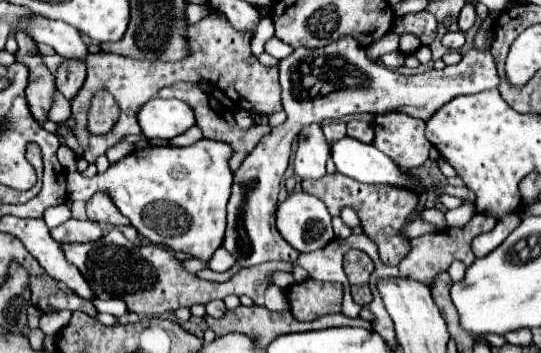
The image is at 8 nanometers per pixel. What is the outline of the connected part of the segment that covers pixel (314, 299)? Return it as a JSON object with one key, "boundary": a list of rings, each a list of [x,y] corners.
{"boundary":[[[307,278],[305,282],[295,282],[287,288],[287,300],[291,314],[297,320],[309,322],[313,318],[341,310],[343,286],[337,282],[319,282]]]}

